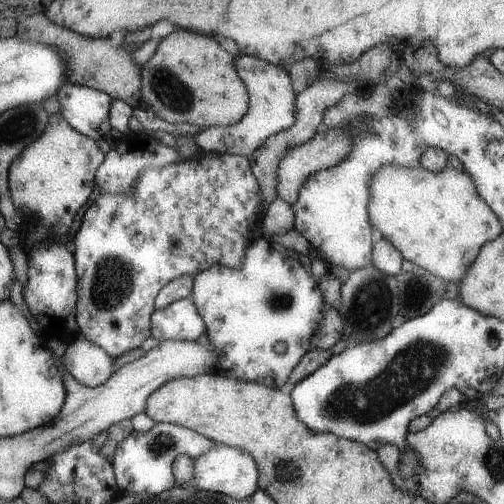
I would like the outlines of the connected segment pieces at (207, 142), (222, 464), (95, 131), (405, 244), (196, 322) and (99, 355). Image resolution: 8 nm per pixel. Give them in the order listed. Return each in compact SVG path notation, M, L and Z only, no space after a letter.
M238 56L238 74L249 88L249 112L236 124L216 125L195 136L196 144L203 153L240 155L248 158L269 136L289 129L297 121L296 96L293 83L286 69L260 60L256 56Z
M214 443L212 448L198 458L194 458L194 478L190 484L175 482L178 489L191 489L194 492L212 492L224 494L237 500L243 500L252 496L259 488L258 468L254 458L244 450L227 446L221 443Z
M68 82L59 90L58 97L70 124L90 138L102 142L115 128L111 121L115 98L108 92Z
M449 164L441 171L434 172L422 166L404 168L384 165L379 167L371 178L370 192L368 212L375 237L386 237L406 260L446 282L461 282L480 250L501 236L502 224L498 215L494 214L489 203L481 197L474 178L465 168L464 171L459 171Z
M182 298L166 308L156 308L152 315L151 336L160 342L198 341L206 333L202 315L192 298Z
M86 336L71 340L64 357L66 369L84 386L100 387L114 376L116 359Z

